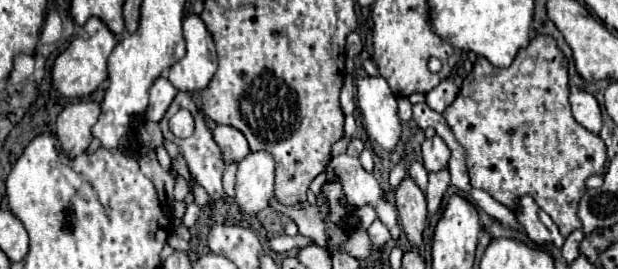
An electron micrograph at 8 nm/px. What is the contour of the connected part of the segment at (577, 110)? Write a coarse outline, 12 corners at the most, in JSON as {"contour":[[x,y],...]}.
{"contour":[[584,90],[570,94],[574,118],[592,134],[602,128],[600,104]]}

